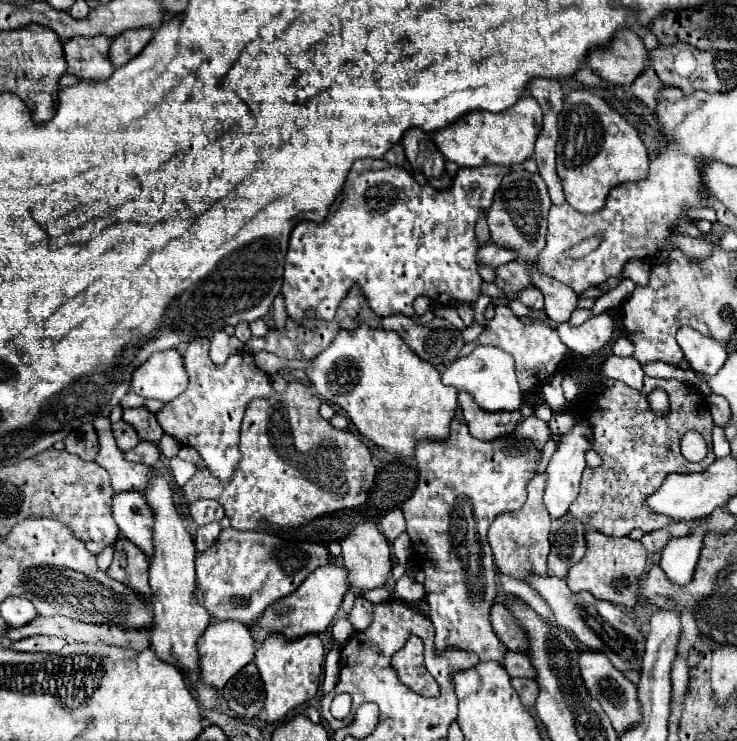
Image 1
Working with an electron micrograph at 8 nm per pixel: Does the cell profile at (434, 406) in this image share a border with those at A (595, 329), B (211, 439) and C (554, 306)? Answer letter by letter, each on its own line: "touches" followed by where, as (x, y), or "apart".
A: apart
B: touches (258, 367)
C: apart

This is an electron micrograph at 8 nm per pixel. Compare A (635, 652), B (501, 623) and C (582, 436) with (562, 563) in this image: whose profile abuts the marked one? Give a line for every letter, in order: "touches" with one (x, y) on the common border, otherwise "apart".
A: touches (557, 576)
B: apart
C: touches (560, 516)

